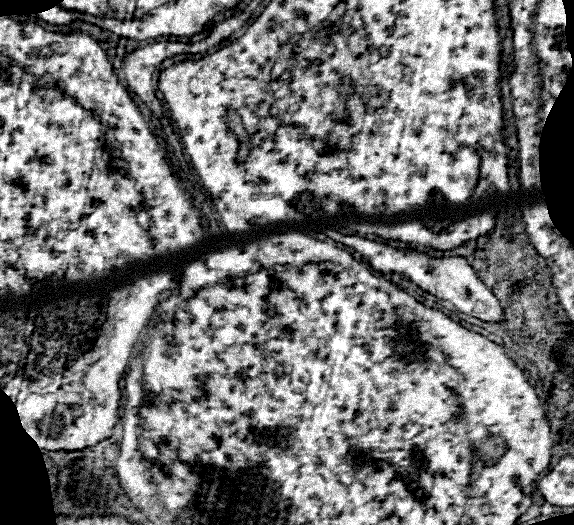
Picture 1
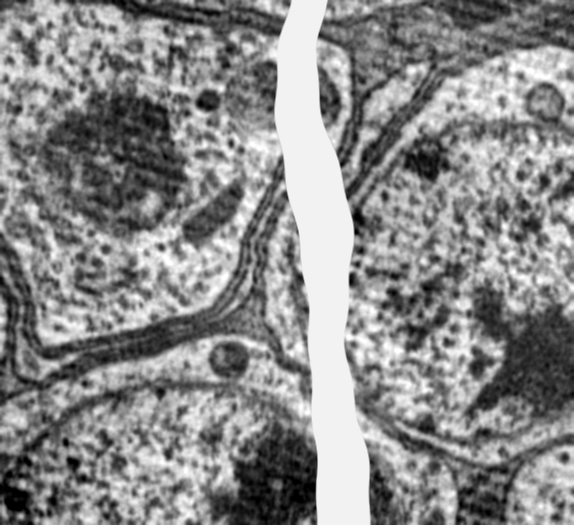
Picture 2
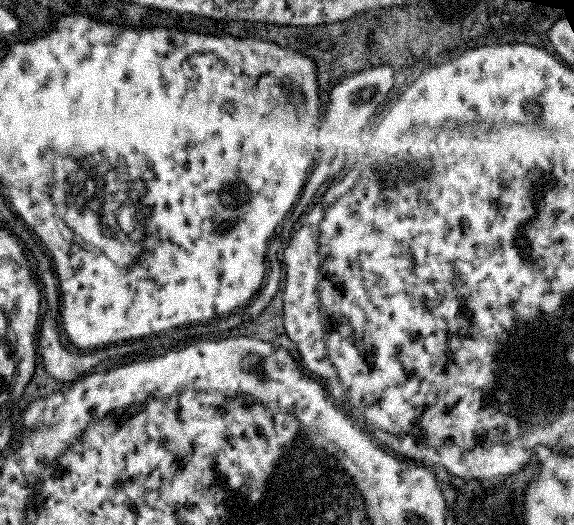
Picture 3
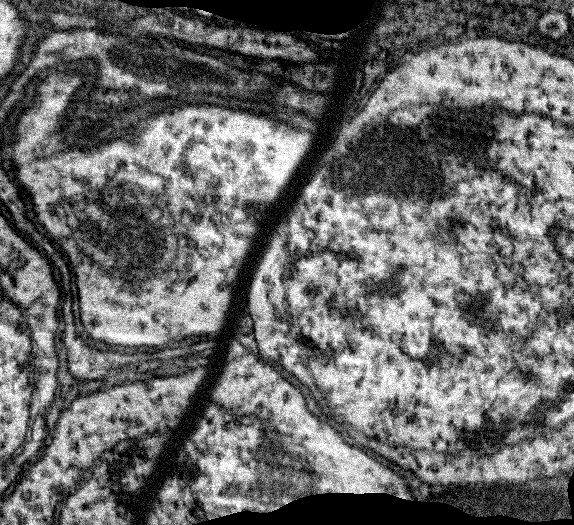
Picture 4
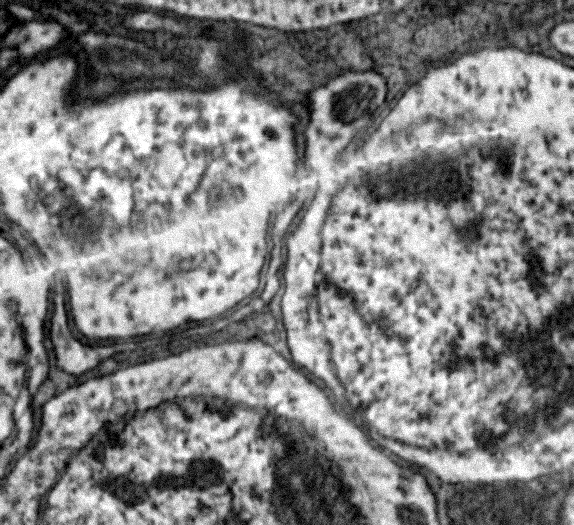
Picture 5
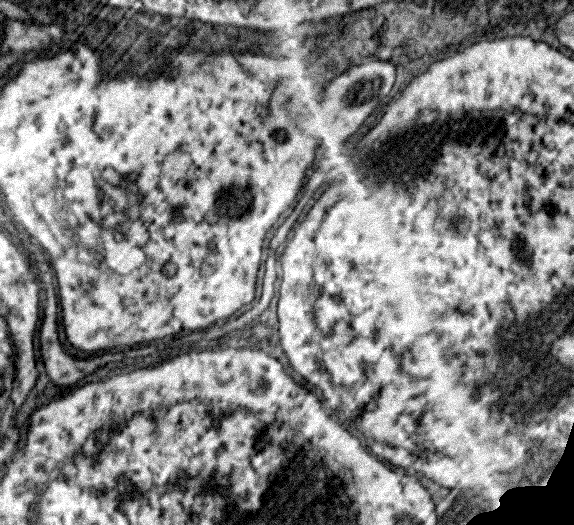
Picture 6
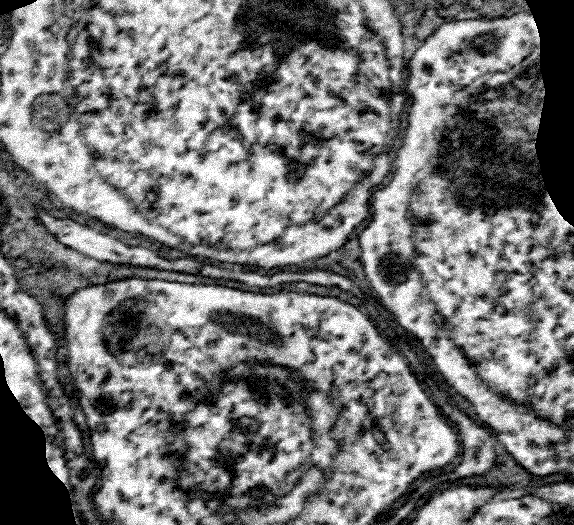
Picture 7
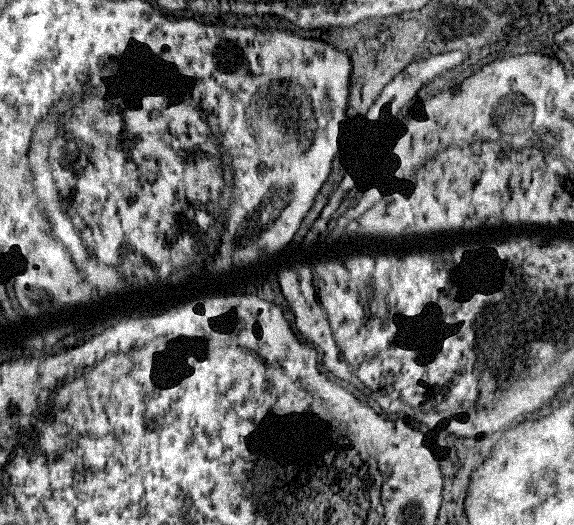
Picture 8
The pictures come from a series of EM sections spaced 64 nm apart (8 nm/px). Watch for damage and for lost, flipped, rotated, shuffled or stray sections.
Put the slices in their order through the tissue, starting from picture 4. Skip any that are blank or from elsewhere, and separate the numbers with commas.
4, 5, 6, 3, 1, 2, 7, 8

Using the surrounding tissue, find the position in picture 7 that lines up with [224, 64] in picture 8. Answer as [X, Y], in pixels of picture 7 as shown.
[115, 406]

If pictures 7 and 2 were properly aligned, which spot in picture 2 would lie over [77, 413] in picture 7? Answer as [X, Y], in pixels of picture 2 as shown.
[205, 9]

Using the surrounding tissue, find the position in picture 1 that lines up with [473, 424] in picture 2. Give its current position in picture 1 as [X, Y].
[163, 450]

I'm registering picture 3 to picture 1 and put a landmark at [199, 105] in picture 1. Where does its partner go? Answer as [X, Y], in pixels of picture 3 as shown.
[101, 314]

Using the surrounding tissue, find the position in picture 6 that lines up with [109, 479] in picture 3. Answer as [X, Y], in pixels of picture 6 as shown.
[105, 486]

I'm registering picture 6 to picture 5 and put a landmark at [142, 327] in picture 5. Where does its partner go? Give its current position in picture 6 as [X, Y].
[137, 337]

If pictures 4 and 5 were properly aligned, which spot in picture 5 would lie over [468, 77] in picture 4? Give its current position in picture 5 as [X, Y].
[482, 90]

